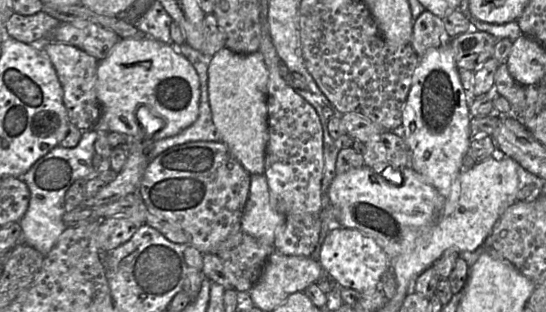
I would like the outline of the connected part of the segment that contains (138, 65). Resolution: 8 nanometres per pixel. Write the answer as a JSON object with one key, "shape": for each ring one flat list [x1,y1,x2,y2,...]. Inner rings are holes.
{"shape":[[155,38,120,39,110,54,97,66,96,95,101,107,101,115,94,124,93,130,118,132,134,139,147,139,152,142,171,137,192,125,198,117,200,87,195,68,181,53,176,52,169,44],[137,110,146,110,154,119,160,119,163,127,154,134,145,134,138,123]]}

